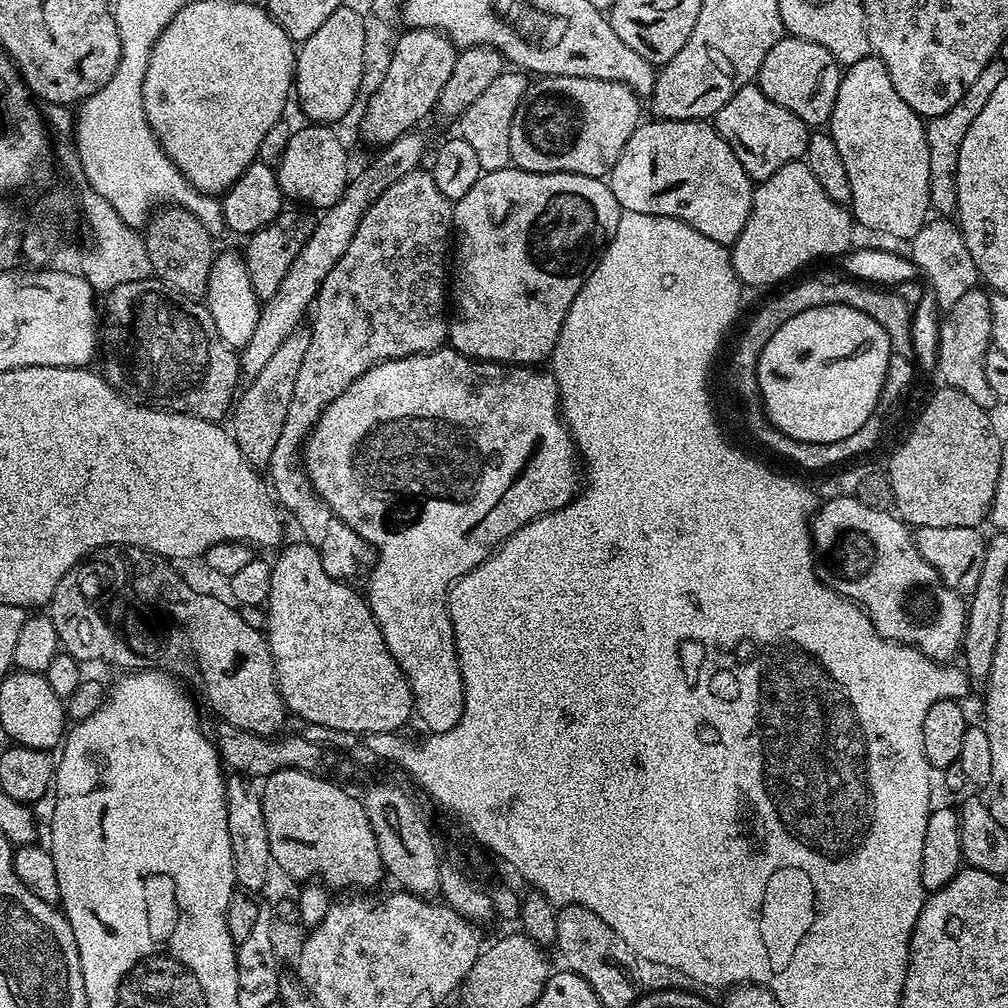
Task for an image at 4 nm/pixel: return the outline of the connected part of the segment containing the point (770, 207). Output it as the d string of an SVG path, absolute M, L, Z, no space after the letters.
M803 159L790 162L786 166L782 166L782 170L774 170L774 174L770 174L770 178L759 181L752 190L752 205L750 206L750 214L746 218L746 226L742 226L742 234L738 234L735 244L731 245L730 255L732 257L732 269L736 272L736 277L740 280L741 285L748 286L753 284L754 287L760 288L763 284L776 284L779 280L787 281L791 272L799 270L803 264L808 264L811 260L816 260L819 256L831 256L832 258L840 258L844 256L840 248L848 240L848 220L849 209L843 204L834 202L834 198L830 198L830 194L826 194L826 190L822 190L822 186L818 186L818 178L814 178L814 174L810 174L810 166L804 164Z

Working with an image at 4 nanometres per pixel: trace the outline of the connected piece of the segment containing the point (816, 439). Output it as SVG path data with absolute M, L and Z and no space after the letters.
M818 305L817 308L803 310L802 314L794 314L794 318L790 318L790 322L782 322L782 326L778 326L778 330L774 330L770 342L766 342L766 346L762 346L762 354L756 363L756 381L760 387L764 414L767 416L769 424L774 425L782 434L795 440L801 440L804 444L833 444L839 440L850 438L850 434L857 432L870 418L880 396L884 394L884 379L892 357L893 351L887 330L870 314L863 313L862 310L852 309L846 305Z

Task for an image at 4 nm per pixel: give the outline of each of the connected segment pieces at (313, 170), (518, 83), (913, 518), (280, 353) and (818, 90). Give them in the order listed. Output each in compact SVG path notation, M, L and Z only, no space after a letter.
M303 125L304 128L295 129L289 141L289 145L286 146L286 152L281 158L277 167L277 176L279 178L279 186L281 193L287 199L294 199L291 201L303 204L303 205L323 210L337 203L340 200L342 194L345 192L345 186L350 179L350 171L348 172L348 154L343 142L339 136L335 133L336 130L329 125Z
M505 70L498 78L494 78L494 82L484 93L474 98L474 102L465 112L460 113L459 135L466 142L470 142L474 154L478 154L478 166L481 173L502 170L512 164L510 126L524 93L528 90L529 83L529 77L523 71Z
M939 392L925 412L923 420L912 436L893 460L893 483L896 485L898 505L895 515L913 529L926 526L966 526L980 528L989 519L994 502L994 490L998 486L1001 441L990 426L987 411L959 392Z
M299 326L292 331L235 401L231 417L233 420L232 424L230 423L233 440L242 450L246 460L255 468L262 468L268 464L270 455L274 452L274 445L282 434L283 423L286 422L290 401L294 396L295 379L298 378L298 369L302 366L311 337L312 330L308 326Z
M785 35L766 54L766 62L762 62L758 86L770 102L778 102L778 106L786 106L790 114L798 117L803 124L824 126L832 119L834 102L838 98L838 86L842 75L842 66L826 50L826 46L818 46L818 42L803 40L797 36Z

